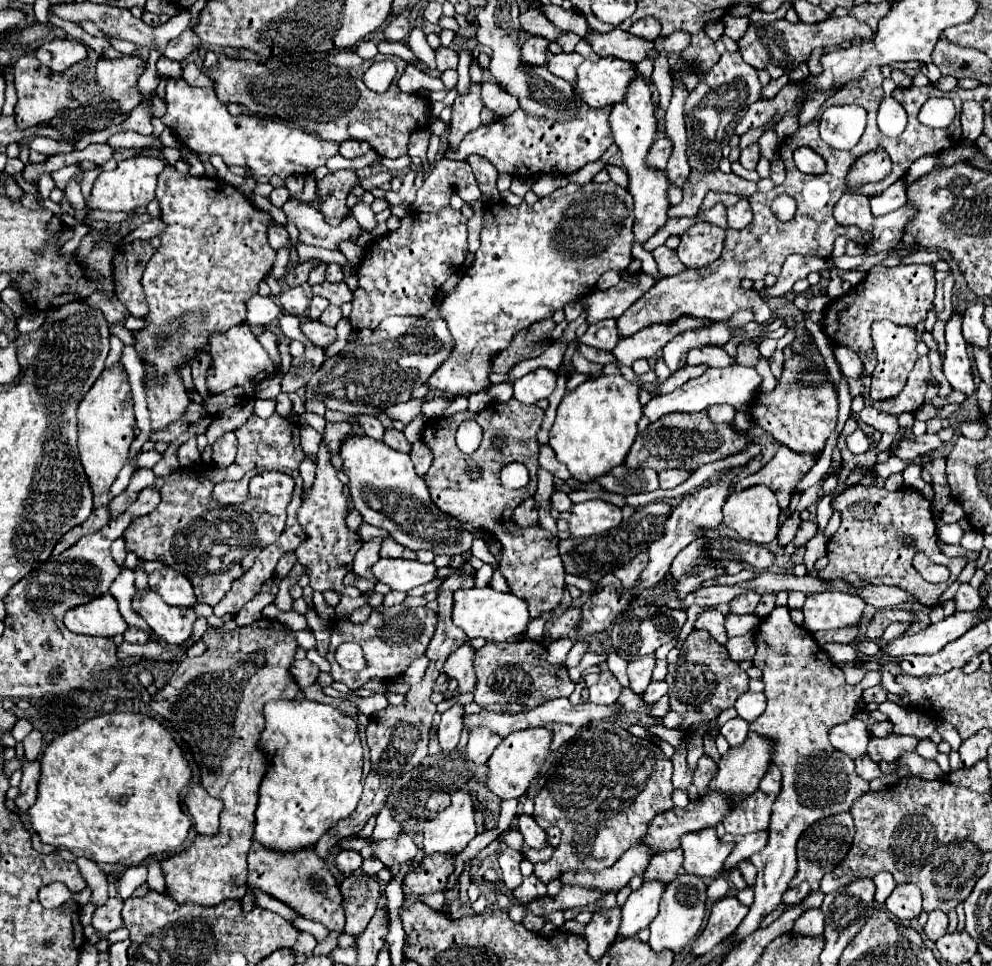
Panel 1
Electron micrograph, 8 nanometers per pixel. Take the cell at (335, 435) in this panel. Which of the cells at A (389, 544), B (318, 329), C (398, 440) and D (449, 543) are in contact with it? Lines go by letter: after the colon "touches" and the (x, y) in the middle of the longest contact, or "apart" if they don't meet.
A: apart
B: apart
C: apart
D: touches (342, 440)

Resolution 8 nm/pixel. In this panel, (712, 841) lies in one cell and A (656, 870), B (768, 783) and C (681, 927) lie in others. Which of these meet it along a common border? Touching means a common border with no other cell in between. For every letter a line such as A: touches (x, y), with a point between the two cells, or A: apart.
A: touches (683, 857)
B: apart
C: touches (693, 874)

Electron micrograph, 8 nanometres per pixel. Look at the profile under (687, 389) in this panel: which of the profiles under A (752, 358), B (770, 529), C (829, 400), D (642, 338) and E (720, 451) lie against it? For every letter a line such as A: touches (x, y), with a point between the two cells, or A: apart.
A: touches (743, 365)
B: apart
C: touches (753, 399)
D: apart
E: touches (677, 412)

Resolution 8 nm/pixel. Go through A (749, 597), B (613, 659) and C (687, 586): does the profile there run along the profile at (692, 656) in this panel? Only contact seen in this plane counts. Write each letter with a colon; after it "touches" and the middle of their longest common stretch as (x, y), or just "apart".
A: apart
B: apart
C: apart

